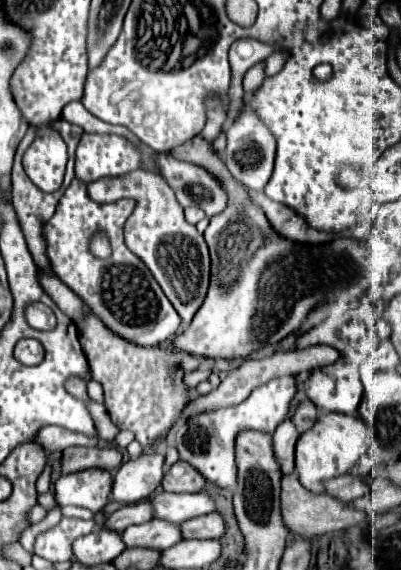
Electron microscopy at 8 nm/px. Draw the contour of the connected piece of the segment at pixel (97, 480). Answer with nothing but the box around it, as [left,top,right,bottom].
[56,469,112,513]

